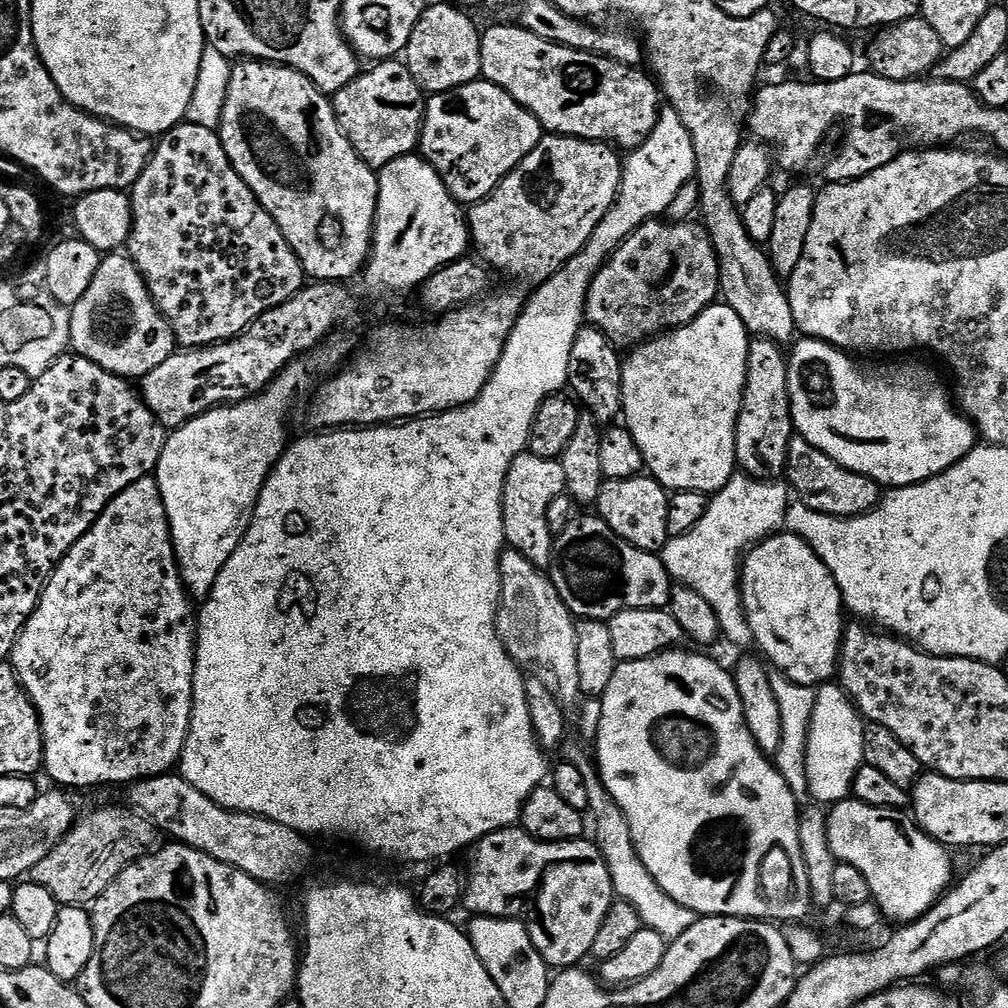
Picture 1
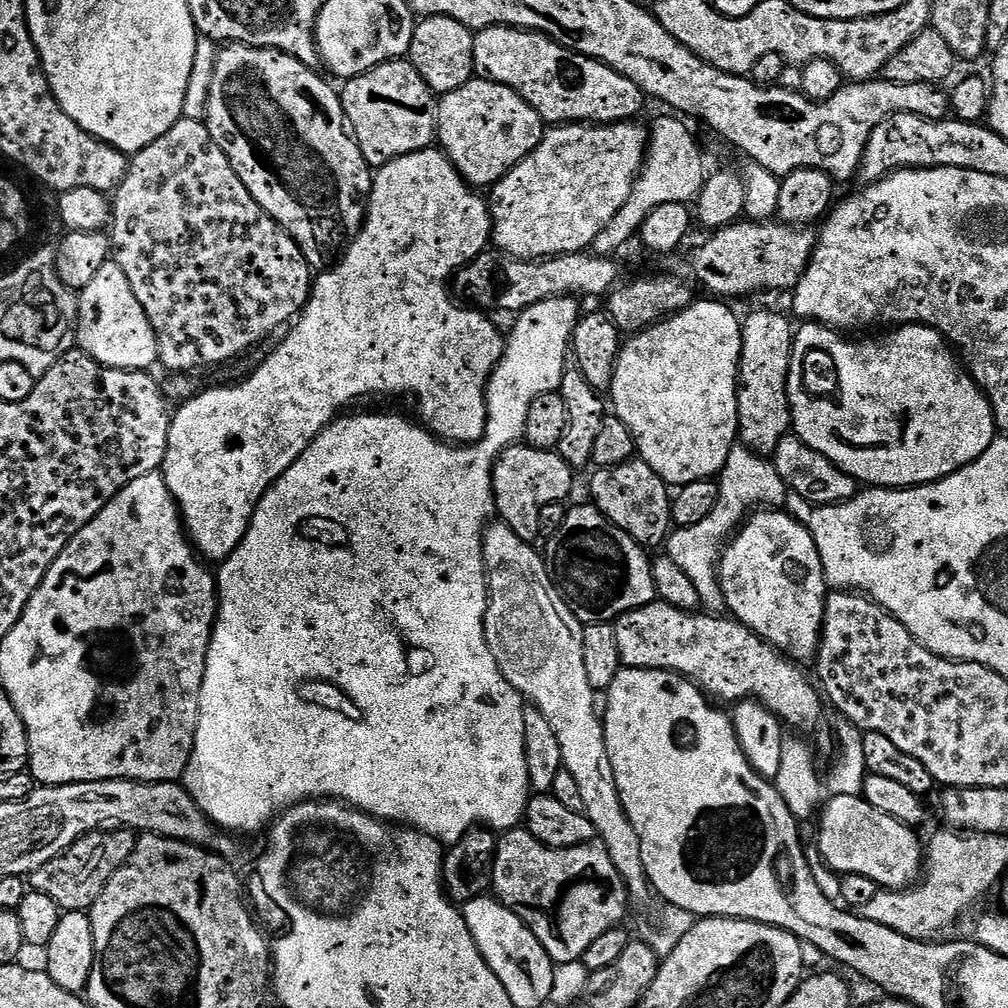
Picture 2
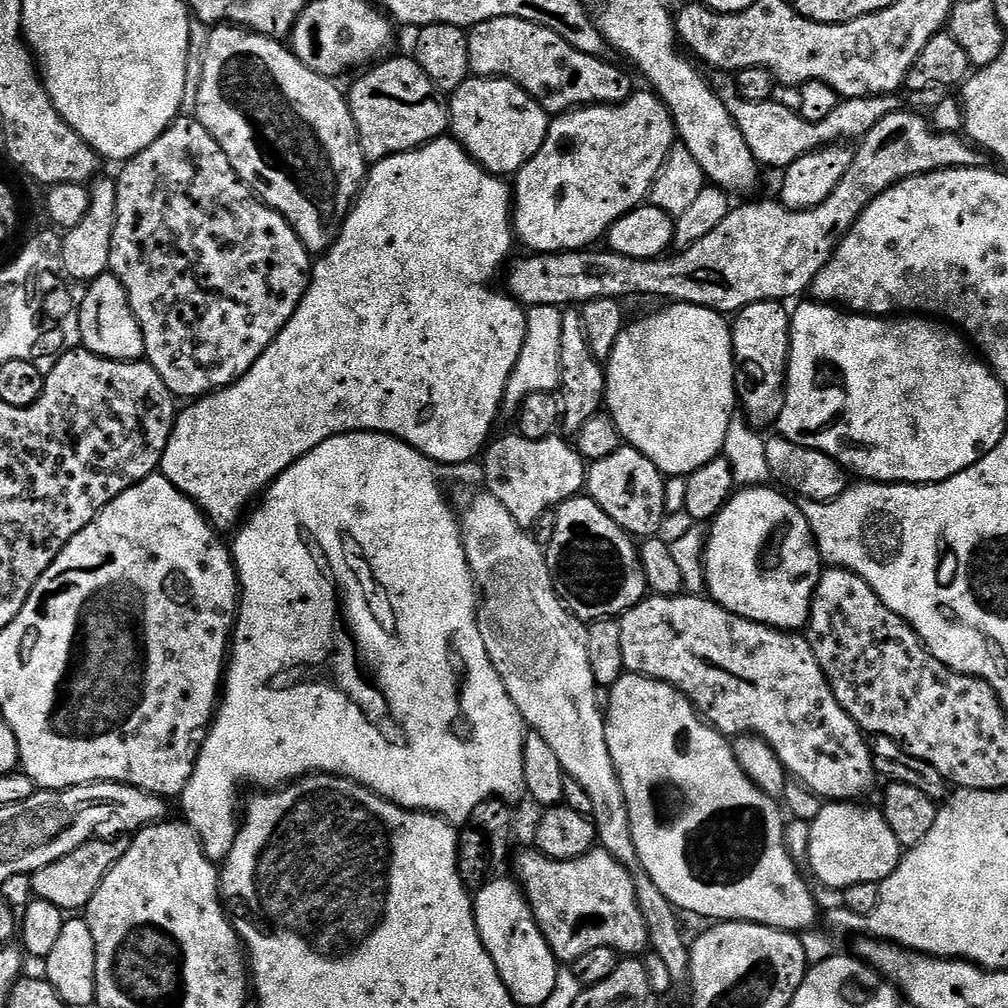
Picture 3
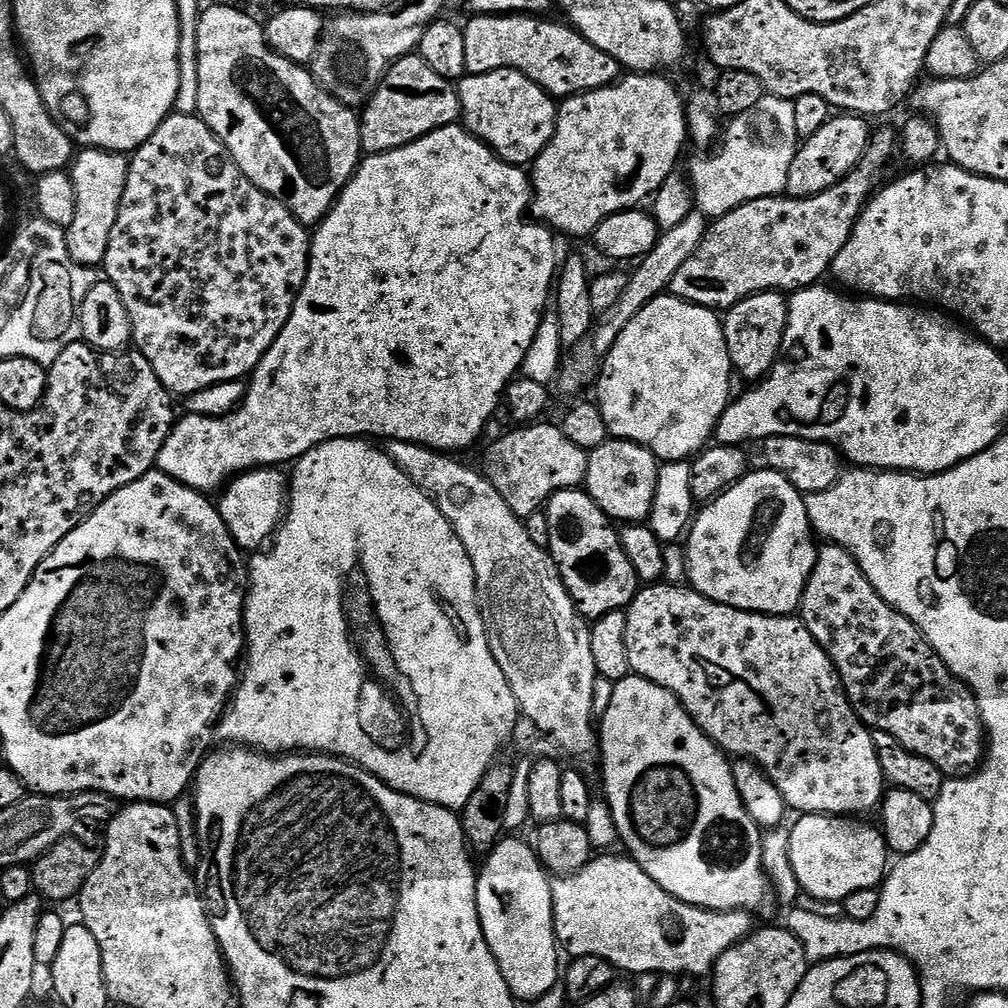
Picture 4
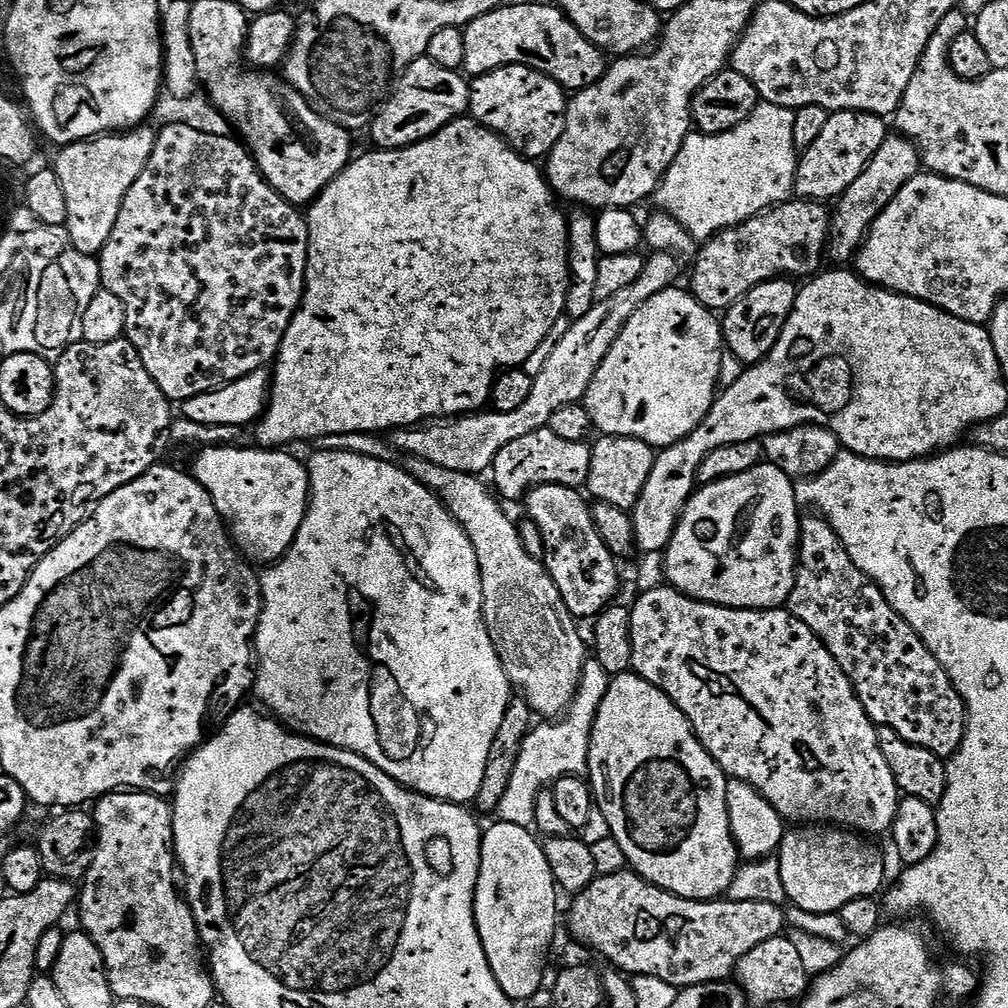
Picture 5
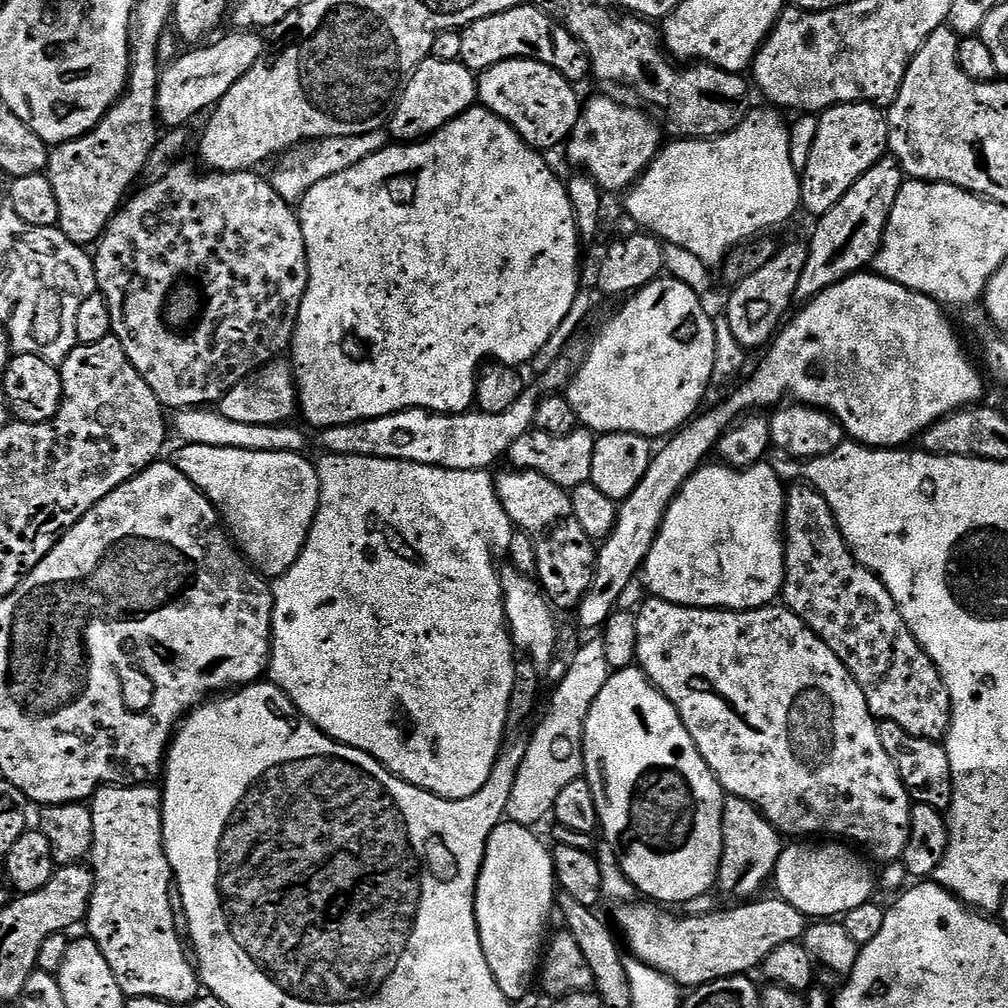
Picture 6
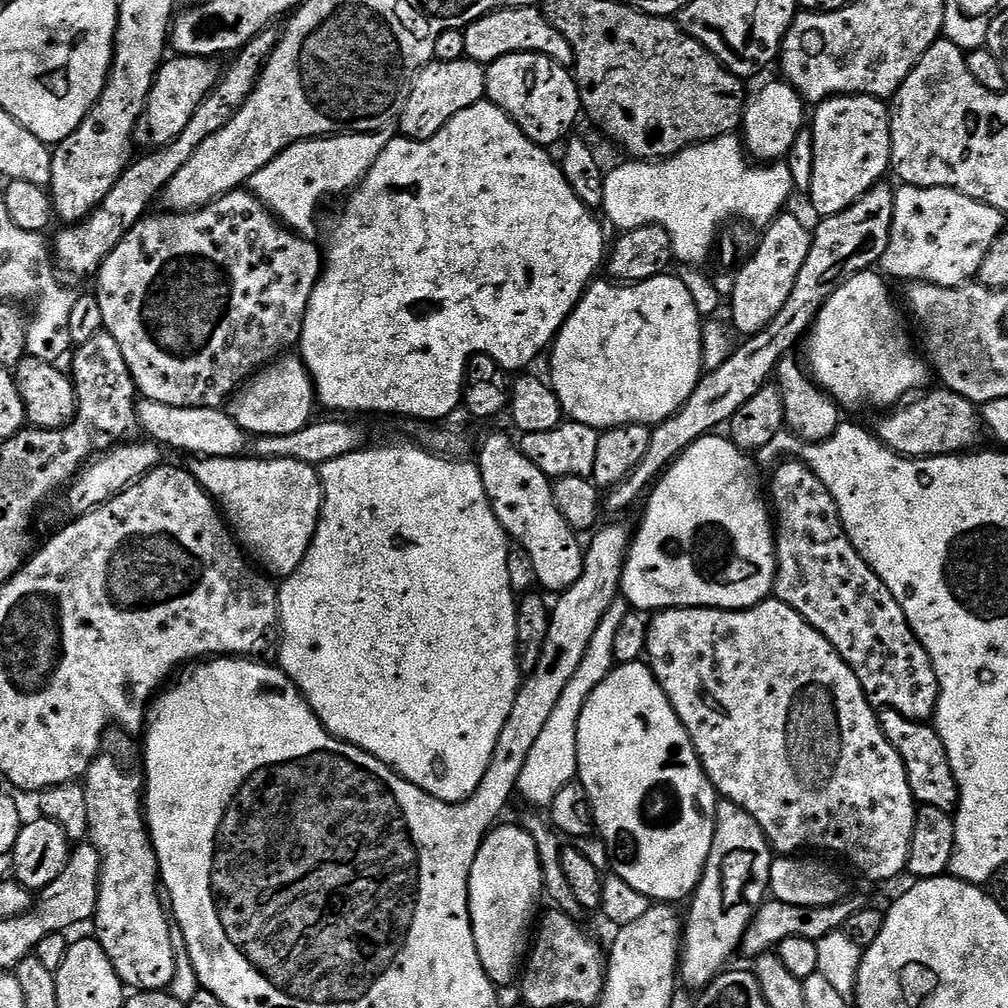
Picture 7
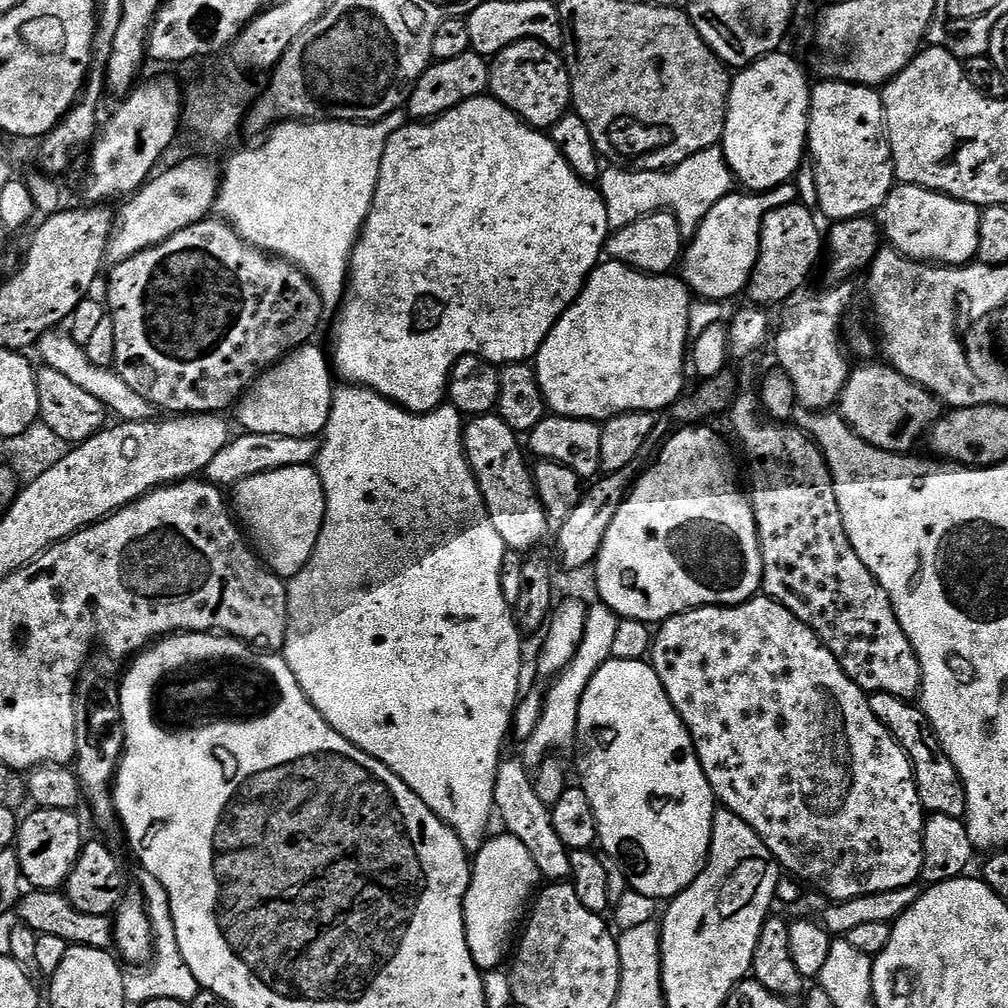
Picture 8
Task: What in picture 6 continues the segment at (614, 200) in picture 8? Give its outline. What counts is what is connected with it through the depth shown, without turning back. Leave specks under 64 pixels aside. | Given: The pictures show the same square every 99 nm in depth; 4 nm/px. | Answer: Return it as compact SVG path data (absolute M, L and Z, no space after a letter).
M767 107L764 108L758 109L757 112L755 109L749 119L743 120L734 131L728 132L724 136L713 136L711 138L676 138L673 144L665 143L661 147L660 153L652 159L651 166L644 171L644 175L631 188L627 189L626 195L623 197L623 199L625 198L624 208L628 211L629 218L636 223L635 227L659 238L665 245L681 248L690 254L694 254L694 258L698 258L698 262L709 266L720 266L728 259L728 253L732 249L755 241L759 237L756 236L759 232L764 232L767 228L774 227L775 224L784 224L796 211L799 213L802 208L800 203L801 173L796 172L790 160L791 134L789 132L789 125L780 117L783 115L779 111L769 110Z

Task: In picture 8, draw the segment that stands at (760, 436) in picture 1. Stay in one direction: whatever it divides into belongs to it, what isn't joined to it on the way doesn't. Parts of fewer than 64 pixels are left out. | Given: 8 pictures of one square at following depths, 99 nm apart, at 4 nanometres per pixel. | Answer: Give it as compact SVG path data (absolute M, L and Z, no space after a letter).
M799 202L784 204L781 208L772 208L764 216L764 224L759 225L760 249L758 250L758 262L752 271L752 277L748 280L746 296L756 306L769 306L768 304L783 305L795 292L805 287L808 275L816 264L816 259L822 256L822 228L816 225L818 216L813 209Z

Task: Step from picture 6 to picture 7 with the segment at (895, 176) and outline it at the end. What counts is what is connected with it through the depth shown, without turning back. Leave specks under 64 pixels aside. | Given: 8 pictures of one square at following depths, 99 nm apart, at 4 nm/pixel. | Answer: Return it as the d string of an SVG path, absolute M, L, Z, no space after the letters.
M881 182L837 216L826 216L819 221L820 225L812 232L810 254L802 265L802 270L798 270L798 282L794 282L794 290L790 293L790 298L786 298L786 306L778 310L778 315L774 317L774 322L770 322L770 326L763 328L757 336L747 337L743 341L744 345L741 348L739 345L722 366L713 372L705 371L688 401L673 416L652 428L646 458L634 466L632 473L622 483L607 489L602 500L605 513L624 512L636 503L639 505L642 497L660 479L668 465L677 460L686 448L698 442L698 438L713 435L723 429L734 418L734 414L738 414L738 409L773 379L777 366L793 351L792 347L807 337L825 302L847 280L859 272L875 269L883 261L886 246L890 242L895 201L893 185Z

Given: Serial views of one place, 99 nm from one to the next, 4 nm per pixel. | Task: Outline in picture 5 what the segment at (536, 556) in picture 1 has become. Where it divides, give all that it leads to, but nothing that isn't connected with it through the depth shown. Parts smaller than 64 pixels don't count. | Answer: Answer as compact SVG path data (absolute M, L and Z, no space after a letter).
M548 427L534 430L534 434L517 438L498 453L490 469L491 483L505 501L523 501L532 489L547 484L580 490L588 483L591 453L592 449L587 443L566 442L566 438L558 438L558 434L554 434L554 430Z

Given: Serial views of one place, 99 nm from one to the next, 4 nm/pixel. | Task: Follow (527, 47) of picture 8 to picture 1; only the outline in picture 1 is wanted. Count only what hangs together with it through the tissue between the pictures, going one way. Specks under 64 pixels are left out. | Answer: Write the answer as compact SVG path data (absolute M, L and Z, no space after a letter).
M481 78L449 92L438 92L427 97L418 152L427 164L434 166L455 200L459 200L461 205L471 206L491 196L497 186L520 165L522 158L538 146L545 134L544 127L534 114L527 112L506 90Z

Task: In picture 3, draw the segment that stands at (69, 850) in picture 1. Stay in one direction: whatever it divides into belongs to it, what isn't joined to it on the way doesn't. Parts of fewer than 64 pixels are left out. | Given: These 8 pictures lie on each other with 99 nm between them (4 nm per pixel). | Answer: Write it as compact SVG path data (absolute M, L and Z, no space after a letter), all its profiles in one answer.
M93 838L78 846L70 854L58 858L50 866L39 868L31 873L32 894L37 900L54 902L66 914L76 914L79 910L87 909L90 898L94 896L94 890L102 882L109 870L122 858L125 841L120 838Z

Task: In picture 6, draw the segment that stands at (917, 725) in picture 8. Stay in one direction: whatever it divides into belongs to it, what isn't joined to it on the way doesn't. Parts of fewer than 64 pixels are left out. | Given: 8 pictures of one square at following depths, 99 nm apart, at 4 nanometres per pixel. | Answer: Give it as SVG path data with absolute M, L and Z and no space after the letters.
M882 720L877 723L878 738L882 738L882 750L890 754L890 762L894 762L894 770L898 770L898 778L902 786L906 786L908 798L913 804L934 806L934 810L947 813L952 801L952 775L950 774L950 758L943 743L930 738L918 738L910 734L910 730L902 730L898 722Z

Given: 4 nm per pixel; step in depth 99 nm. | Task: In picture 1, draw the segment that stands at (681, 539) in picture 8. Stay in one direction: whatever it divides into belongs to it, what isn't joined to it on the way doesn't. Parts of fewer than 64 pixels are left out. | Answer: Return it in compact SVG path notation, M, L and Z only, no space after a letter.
M784 530L755 545L742 561L740 591L755 647L765 652L763 655L771 667L784 672L794 683L809 686L827 684L837 675L840 642L846 627L840 591L822 558L814 554L802 537Z

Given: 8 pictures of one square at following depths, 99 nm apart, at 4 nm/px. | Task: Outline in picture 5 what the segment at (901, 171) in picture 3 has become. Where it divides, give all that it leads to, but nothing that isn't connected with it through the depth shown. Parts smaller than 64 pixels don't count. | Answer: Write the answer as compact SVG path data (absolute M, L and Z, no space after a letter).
M793 198L787 204L777 204L759 216L751 216L746 222L728 228L717 236L711 236L699 245L694 256L696 265L692 268L690 291L704 308L727 310L746 294L750 294L754 286L762 286L762 282L770 282L777 278L797 278L796 276L811 278L821 271L820 263L825 263L831 225L832 217L827 203L799 198Z

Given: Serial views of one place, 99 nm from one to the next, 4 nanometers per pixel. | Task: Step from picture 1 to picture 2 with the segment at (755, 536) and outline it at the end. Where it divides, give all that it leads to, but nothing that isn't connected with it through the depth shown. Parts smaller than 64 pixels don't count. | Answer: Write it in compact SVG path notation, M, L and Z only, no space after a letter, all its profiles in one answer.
M738 442L730 450L730 458L726 458L726 466L718 477L718 502L714 505L713 512L707 518L702 518L702 522L676 528L669 535L666 555L675 562L678 570L682 570L682 574L689 576L690 582L694 582L701 605L709 613L720 614L725 611L720 585L720 558L726 541L743 525L753 510L783 509L789 491L786 482L782 482L782 474L778 474L771 459L754 454L754 450Z

